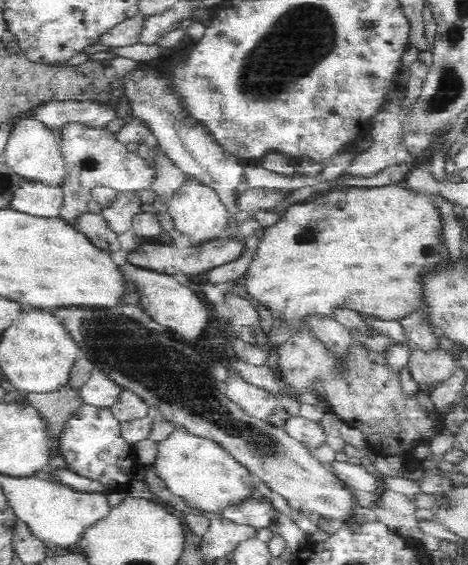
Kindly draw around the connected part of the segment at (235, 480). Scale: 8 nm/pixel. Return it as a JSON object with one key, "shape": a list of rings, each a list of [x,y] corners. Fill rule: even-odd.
{"shape":[[[177,428],[176,432],[166,440],[157,443],[157,455],[152,466],[161,483],[164,482],[174,496],[181,498],[188,505],[188,508],[202,510],[206,516],[209,514],[221,514],[224,510],[238,508],[238,506],[246,504],[254,496],[254,490],[257,487],[256,482],[261,481],[260,478],[240,464],[230,452],[218,443],[207,438],[194,436],[186,429],[180,428]]]}

